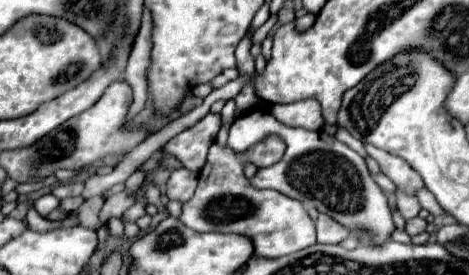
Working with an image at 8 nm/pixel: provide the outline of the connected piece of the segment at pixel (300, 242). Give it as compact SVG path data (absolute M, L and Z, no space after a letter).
M266 138L246 154L236 154L214 142L206 166L200 170L196 194L182 206L180 222L196 232L242 234L250 238L258 258L280 258L316 244L314 222L298 200L276 190L258 190L242 174L242 162L254 162L254 154L258 154L258 160L272 160L274 154L284 154L284 142L280 138Z

